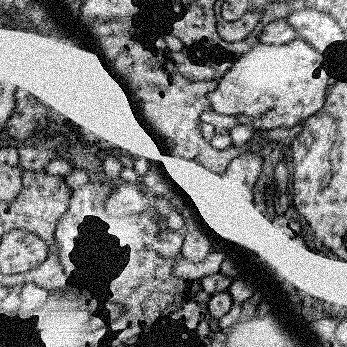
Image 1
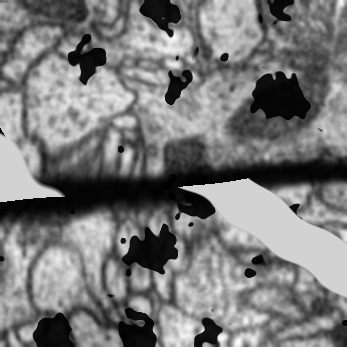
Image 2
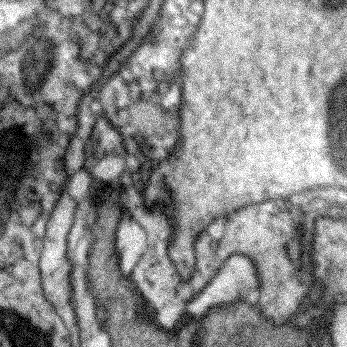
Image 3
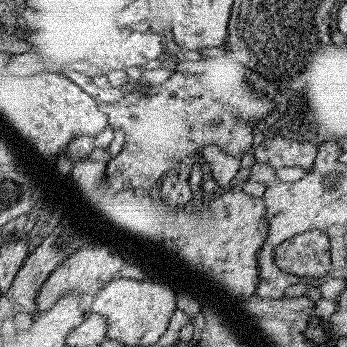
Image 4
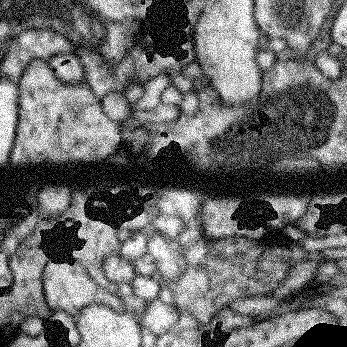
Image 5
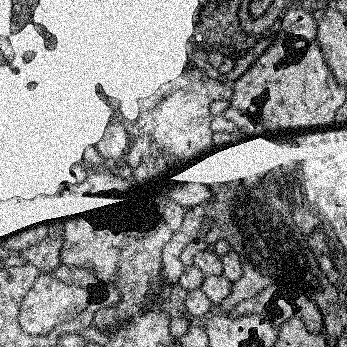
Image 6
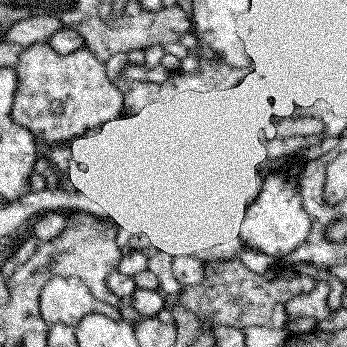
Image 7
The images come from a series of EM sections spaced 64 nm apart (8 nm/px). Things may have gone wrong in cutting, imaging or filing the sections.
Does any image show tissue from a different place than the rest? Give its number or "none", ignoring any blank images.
3

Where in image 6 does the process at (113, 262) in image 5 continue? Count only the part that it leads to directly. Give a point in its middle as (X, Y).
(217, 288)

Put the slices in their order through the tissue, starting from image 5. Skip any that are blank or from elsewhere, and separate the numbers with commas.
5, 7, 2, 1, 4, 6

